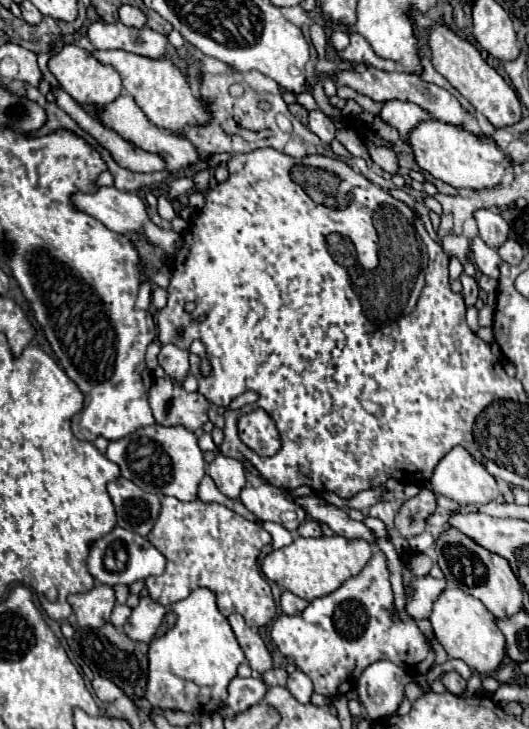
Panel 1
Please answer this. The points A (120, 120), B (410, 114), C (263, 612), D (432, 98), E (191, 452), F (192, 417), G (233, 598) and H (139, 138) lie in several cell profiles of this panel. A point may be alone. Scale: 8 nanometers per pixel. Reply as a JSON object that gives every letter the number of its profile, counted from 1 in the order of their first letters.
{"A":1,"B":2,"C":3,"D":4,"E":5,"F":6,"G":3,"H":1}

